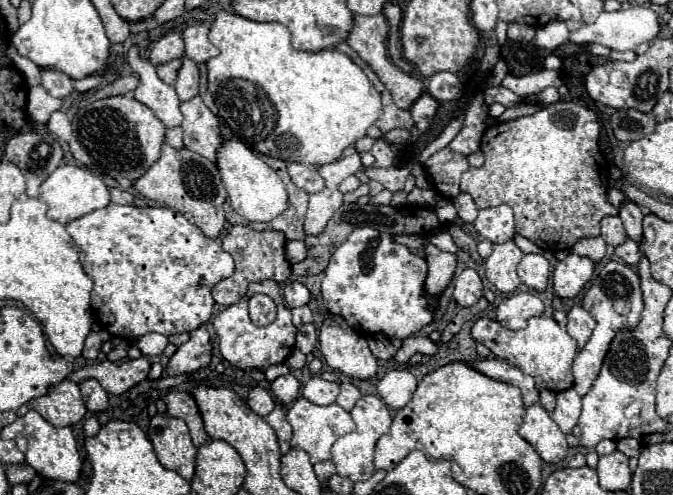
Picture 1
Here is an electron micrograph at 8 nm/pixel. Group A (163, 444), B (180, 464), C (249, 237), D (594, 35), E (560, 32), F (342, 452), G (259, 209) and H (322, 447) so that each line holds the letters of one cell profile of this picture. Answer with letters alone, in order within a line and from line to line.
A B
C
D
E
F
G
H

